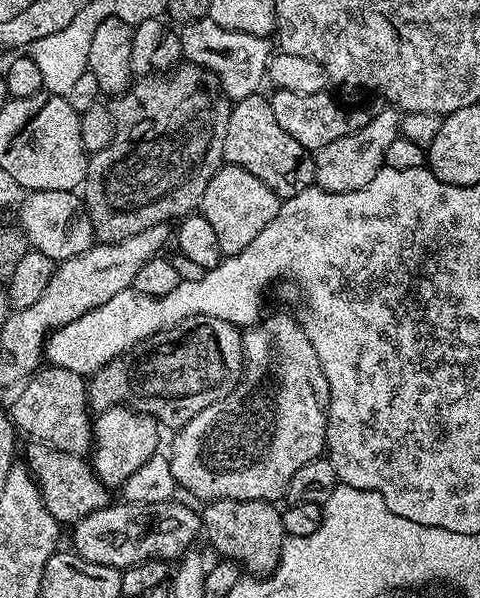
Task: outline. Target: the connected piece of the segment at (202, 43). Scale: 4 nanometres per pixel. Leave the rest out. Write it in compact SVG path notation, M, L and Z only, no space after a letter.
M209 18L184 24L178 33L183 60L212 72L219 79L219 87L228 100L244 100L262 89L259 87L267 80L267 64L273 55L273 44L268 37L225 30L225 26L217 26L217 22Z

